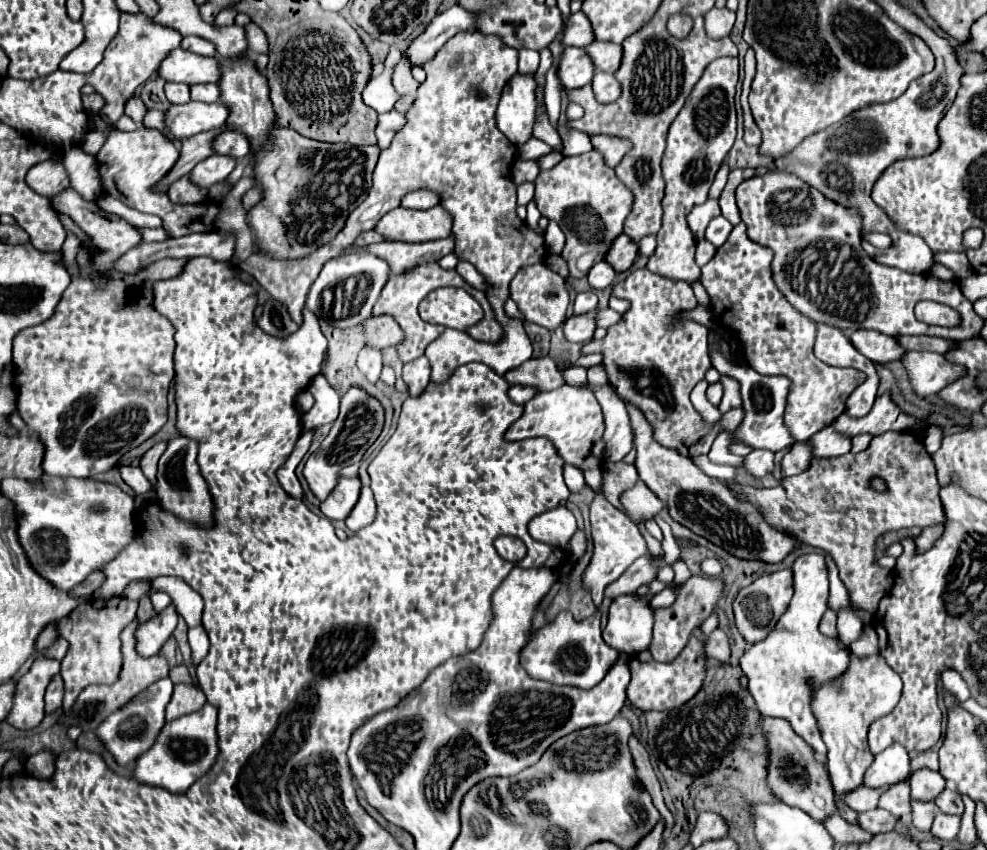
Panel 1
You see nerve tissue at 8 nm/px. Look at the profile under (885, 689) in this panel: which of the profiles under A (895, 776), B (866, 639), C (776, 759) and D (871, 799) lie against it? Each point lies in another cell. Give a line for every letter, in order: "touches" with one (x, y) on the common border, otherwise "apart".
A: touches (867, 769)
B: touches (864, 656)
C: touches (832, 786)
D: touches (847, 802)

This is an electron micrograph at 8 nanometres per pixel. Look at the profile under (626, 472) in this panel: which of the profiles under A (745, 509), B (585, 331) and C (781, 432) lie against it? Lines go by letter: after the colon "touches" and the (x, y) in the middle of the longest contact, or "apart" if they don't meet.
A: touches (637, 470)
B: apart
C: apart

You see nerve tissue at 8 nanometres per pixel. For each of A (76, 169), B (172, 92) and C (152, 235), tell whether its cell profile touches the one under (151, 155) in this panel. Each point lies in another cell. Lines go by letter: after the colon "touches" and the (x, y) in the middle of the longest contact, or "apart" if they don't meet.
A: touches (99, 174)
B: apart
C: touches (165, 232)

